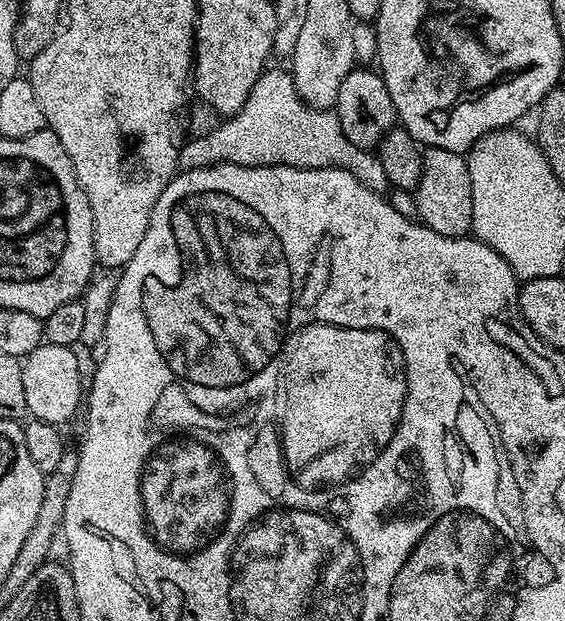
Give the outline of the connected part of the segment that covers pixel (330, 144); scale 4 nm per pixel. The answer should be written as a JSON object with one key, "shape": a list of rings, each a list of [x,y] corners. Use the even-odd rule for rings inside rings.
{"shape":[[[272,67],[263,70],[248,101],[244,101],[237,114],[219,122],[222,124],[215,131],[198,135],[195,139],[187,138],[183,142],[178,154],[179,168],[192,171],[217,163],[300,169],[339,167],[352,173],[360,185],[368,185],[379,193],[385,192],[390,182],[377,154],[360,145],[352,145],[352,141],[344,137],[344,129],[340,129],[340,121],[333,110],[305,103],[296,89],[293,74],[289,70],[281,71],[278,67]]]}

